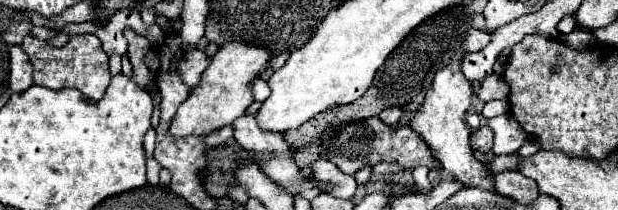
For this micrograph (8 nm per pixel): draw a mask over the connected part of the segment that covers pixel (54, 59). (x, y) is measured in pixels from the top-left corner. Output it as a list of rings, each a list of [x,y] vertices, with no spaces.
[[[26,35],[22,41],[22,49],[28,53],[30,63],[34,67],[36,85],[42,85],[48,89],[74,87],[82,91],[88,99],[102,99],[112,75],[108,69],[108,57],[102,51],[102,43],[96,35],[74,35],[64,47],[52,47],[48,45],[46,39]]]

